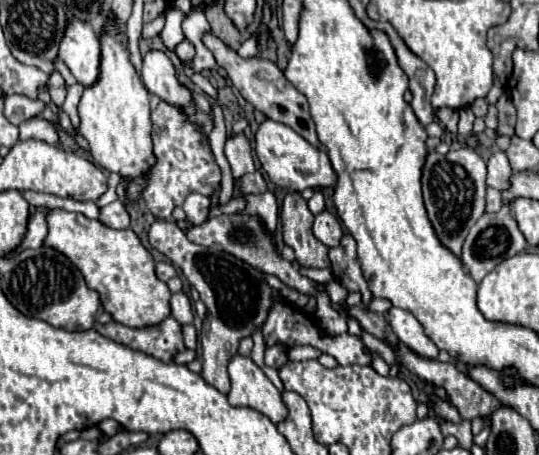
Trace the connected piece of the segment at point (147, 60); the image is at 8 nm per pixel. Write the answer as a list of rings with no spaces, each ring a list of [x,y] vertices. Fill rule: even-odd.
[[[151,50],[143,56],[143,66],[141,66],[141,80],[147,86],[149,92],[157,94],[161,100],[167,100],[169,104],[179,104],[179,108],[191,108],[195,116],[199,116],[199,124],[207,128],[207,134],[213,128],[211,116],[199,112],[191,100],[189,88],[185,88],[173,72],[173,64],[169,56],[161,50]]]

